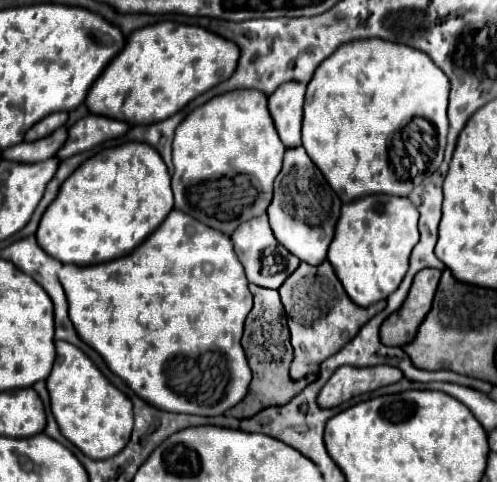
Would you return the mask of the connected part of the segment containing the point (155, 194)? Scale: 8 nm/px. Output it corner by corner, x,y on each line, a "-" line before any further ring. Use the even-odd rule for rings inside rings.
129,141
117,147
109,147
81,163
61,185
59,195
47,207
37,229
37,241
45,253
59,259
61,263
75,265
97,265
123,255
129,255
141,245
169,215
173,209
171,177
165,161
155,147
139,141

